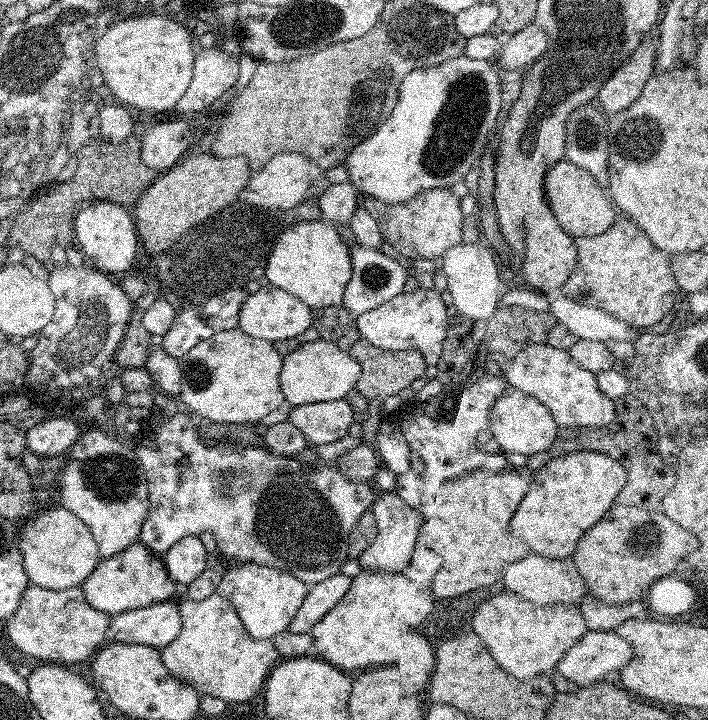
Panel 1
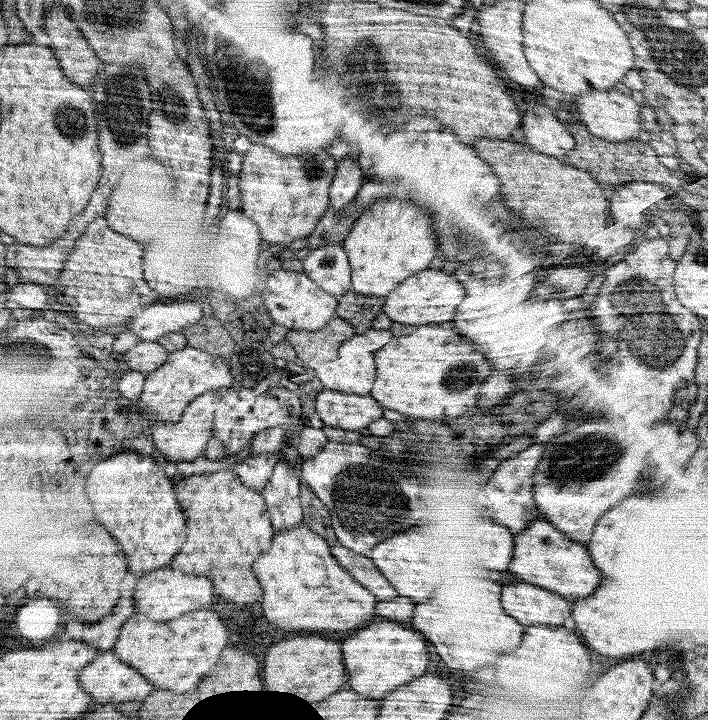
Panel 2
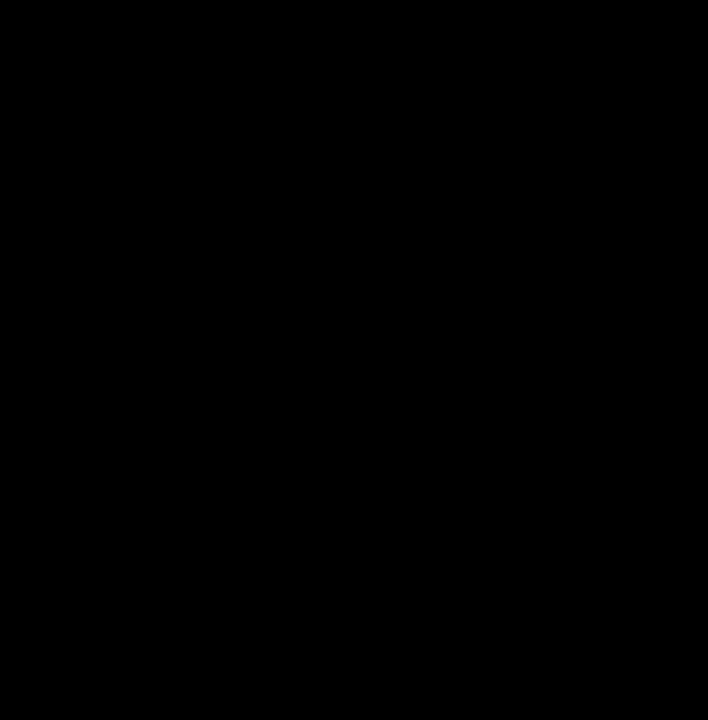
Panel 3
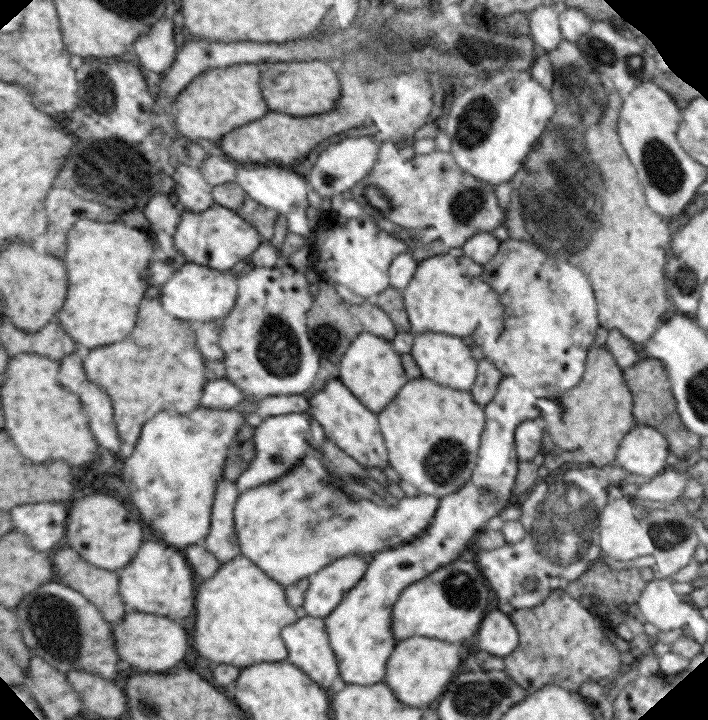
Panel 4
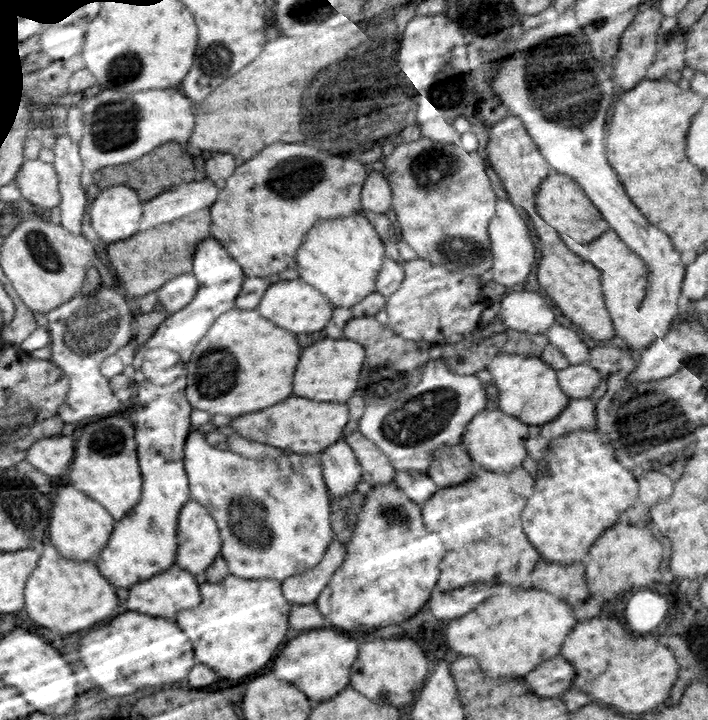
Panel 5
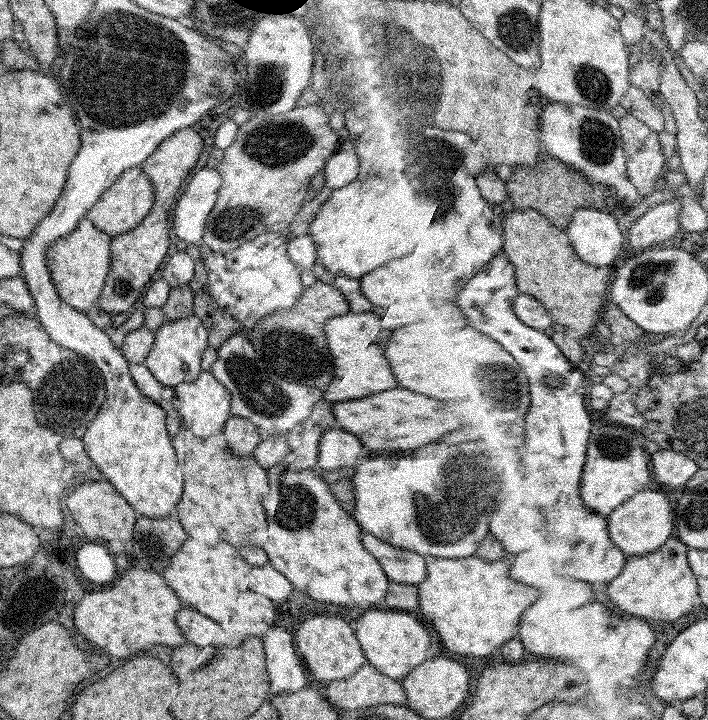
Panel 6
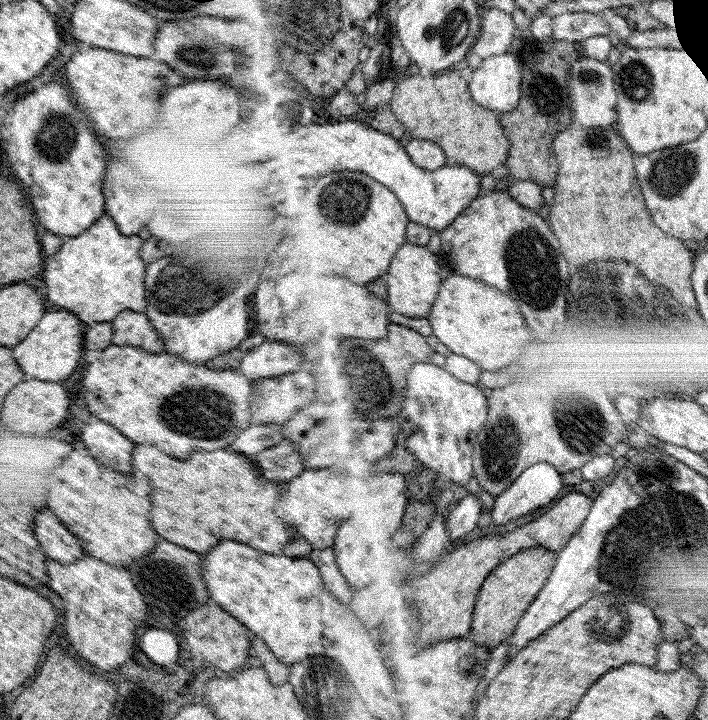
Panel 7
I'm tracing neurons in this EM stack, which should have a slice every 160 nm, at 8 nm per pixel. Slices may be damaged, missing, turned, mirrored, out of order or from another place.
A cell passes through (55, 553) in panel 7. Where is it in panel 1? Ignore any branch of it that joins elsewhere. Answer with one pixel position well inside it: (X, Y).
(587, 663)

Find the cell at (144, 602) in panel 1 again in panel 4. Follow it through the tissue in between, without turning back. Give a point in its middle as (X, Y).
(359, 630)

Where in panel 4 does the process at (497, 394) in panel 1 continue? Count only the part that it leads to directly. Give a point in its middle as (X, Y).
(267, 350)

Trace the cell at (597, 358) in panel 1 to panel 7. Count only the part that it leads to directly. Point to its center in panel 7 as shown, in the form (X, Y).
(370, 605)

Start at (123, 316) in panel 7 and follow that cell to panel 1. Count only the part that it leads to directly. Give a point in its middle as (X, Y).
(326, 595)

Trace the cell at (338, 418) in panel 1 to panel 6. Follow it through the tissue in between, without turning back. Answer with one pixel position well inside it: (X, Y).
(394, 421)

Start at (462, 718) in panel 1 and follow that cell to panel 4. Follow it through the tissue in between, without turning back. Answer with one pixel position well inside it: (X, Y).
(44, 525)

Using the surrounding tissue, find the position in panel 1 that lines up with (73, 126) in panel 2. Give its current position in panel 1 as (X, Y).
(638, 143)

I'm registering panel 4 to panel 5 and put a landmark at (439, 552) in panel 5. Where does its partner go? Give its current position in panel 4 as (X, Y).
(163, 414)

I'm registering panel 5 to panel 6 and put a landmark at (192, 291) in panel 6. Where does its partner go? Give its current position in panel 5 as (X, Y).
(508, 324)

